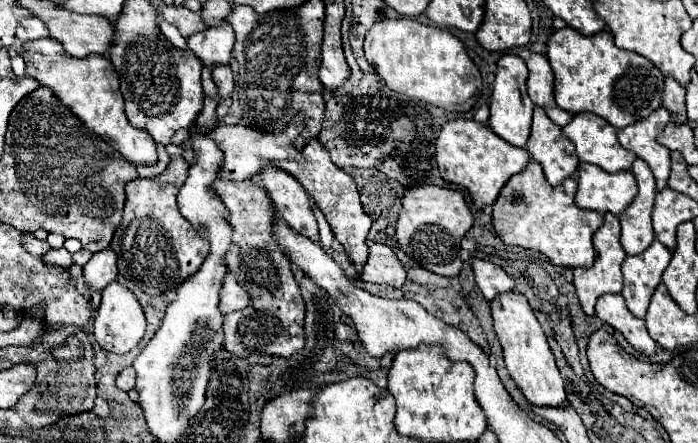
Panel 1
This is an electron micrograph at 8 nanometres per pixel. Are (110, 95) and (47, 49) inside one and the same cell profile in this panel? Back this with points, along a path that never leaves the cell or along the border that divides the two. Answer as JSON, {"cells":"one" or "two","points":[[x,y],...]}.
{"cells":"one","points":[[106,95]]}

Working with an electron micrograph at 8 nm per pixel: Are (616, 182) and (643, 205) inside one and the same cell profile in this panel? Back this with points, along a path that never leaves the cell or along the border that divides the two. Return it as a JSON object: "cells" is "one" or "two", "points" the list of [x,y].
{"cells":"two","points":[[618,216],[631,205],[632,200],[636,197],[636,192],[638,192],[635,176],[630,170]]}

